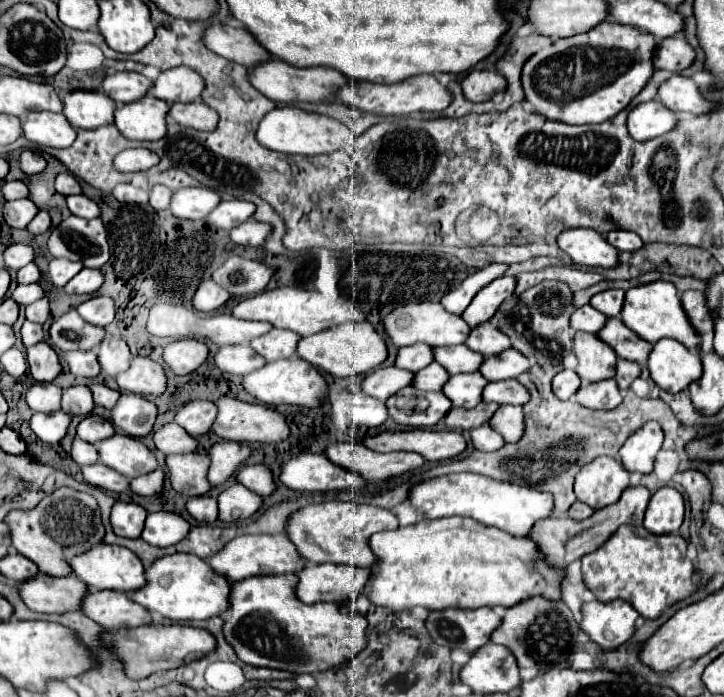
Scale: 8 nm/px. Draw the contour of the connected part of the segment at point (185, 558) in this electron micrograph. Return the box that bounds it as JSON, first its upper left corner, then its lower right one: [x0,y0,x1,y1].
[129,554,229,622]

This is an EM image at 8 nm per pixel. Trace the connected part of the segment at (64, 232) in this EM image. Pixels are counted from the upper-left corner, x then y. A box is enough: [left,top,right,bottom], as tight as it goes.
[49,216,109,268]

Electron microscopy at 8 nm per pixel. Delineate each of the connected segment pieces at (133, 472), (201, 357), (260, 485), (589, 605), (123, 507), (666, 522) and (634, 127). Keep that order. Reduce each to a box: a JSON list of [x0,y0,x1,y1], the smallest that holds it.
[[95,434,157,478],[163,340,207,376],[237,464,275,496],[581,600,639,650],[111,502,147,538],[643,488,683,534],[627,100,677,140]]

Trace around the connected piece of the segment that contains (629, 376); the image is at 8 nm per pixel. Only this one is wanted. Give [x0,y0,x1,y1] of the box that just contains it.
[615,358,641,392]

